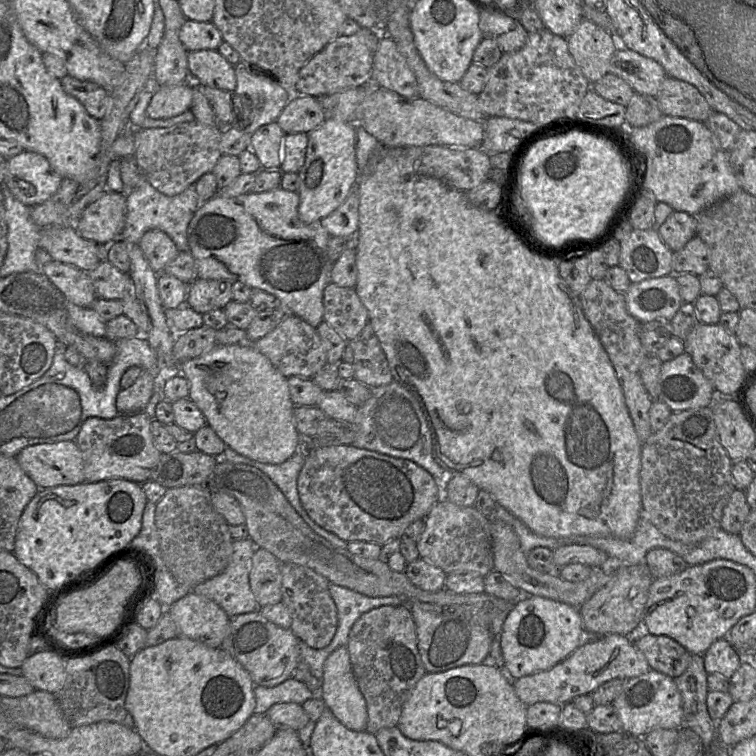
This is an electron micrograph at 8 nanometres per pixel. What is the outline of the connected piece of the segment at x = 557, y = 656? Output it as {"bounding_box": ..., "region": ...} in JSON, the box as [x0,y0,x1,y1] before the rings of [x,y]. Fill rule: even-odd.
{"bounding_box":[500,595,585,680],"region":[[[522,595],[511,607],[500,634],[504,658],[501,670],[513,680],[547,671],[571,655],[584,640],[585,629],[577,608],[544,597]]]}

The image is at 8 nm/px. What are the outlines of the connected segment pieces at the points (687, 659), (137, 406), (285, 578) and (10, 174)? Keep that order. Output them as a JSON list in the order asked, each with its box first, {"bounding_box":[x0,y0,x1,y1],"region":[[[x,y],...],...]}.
[{"bounding_box":[632,631,692,679],"region":[[[638,631],[632,635],[632,641],[651,669],[673,679],[686,671],[692,659],[690,652],[665,635],[652,635],[645,631]]]},{"bounding_box":[115,357,159,414],"region":[[[156,357],[156,364],[152,368],[148,370],[142,369],[138,378],[130,387],[128,387],[127,389],[121,389],[118,392],[115,402],[118,414],[133,414],[136,412],[144,411],[147,403],[149,402],[149,399],[151,398],[153,390],[153,380],[157,374],[159,374],[159,367]]]},{"bounding_box":[281,564,337,648],"region":[[[281,564],[282,601],[291,616],[291,631],[311,648],[328,646],[337,629],[337,609],[329,592],[330,582],[314,570],[293,564]]]},{"bounding_box":[6,151,63,207],"region":[[[23,151],[8,158],[6,184],[24,205],[34,207],[52,197],[63,178],[41,154]]]}]

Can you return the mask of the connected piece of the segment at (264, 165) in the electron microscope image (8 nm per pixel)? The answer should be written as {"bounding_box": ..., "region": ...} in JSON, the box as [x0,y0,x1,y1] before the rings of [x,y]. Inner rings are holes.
{"bounding_box":[249,121,284,169],"region":[[[276,121],[259,127],[249,136],[249,147],[257,156],[262,169],[280,168],[284,136]]]}

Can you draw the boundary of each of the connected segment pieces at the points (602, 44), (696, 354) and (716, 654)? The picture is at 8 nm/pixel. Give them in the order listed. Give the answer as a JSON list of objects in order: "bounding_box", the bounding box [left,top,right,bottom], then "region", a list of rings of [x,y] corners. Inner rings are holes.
[{"bounding_box":[567,19,619,85],"region":[[[582,19],[567,43],[575,64],[590,85],[608,73],[610,60],[619,48],[614,34],[587,19]]]},{"bounding_box":[684,322,745,396],"region":[[[699,322],[684,340],[688,352],[695,365],[703,375],[711,381],[714,389],[724,396],[733,396],[741,384],[745,369],[741,360],[741,344],[734,333],[720,324],[704,324]]]},{"bounding_box":[703,638,745,679],"region":[[[726,638],[718,639],[712,643],[703,657],[707,674],[717,673],[727,679],[732,677],[741,662],[745,660]]]}]

